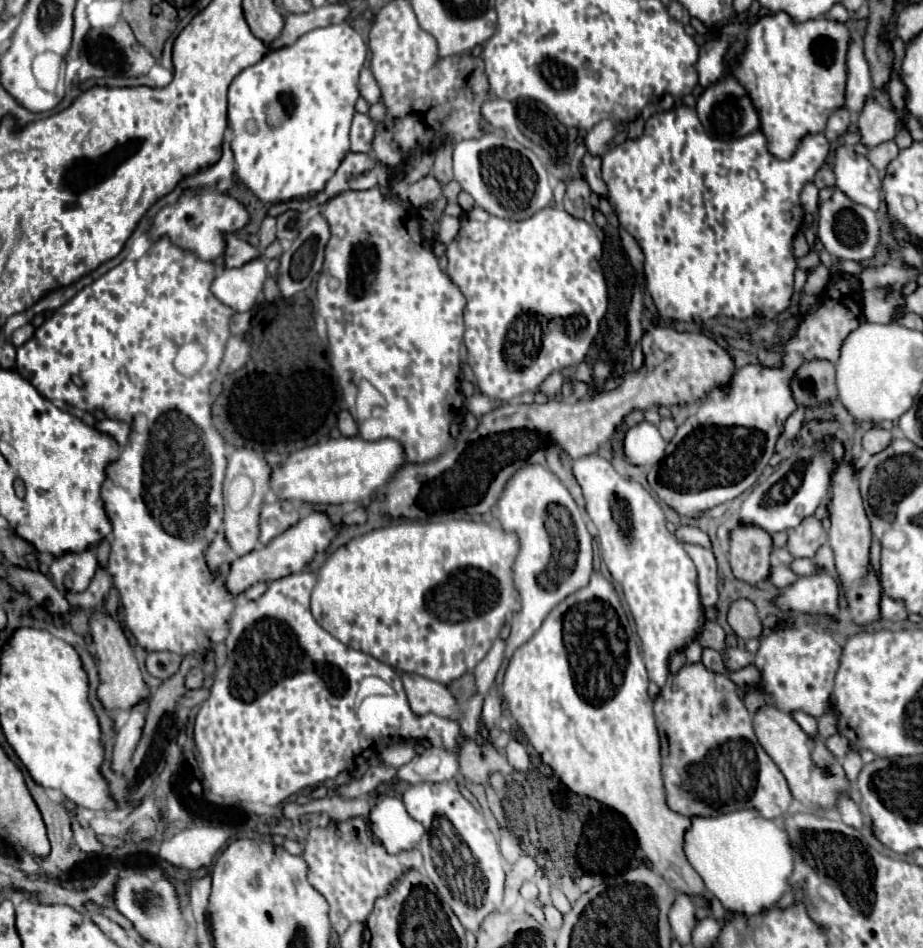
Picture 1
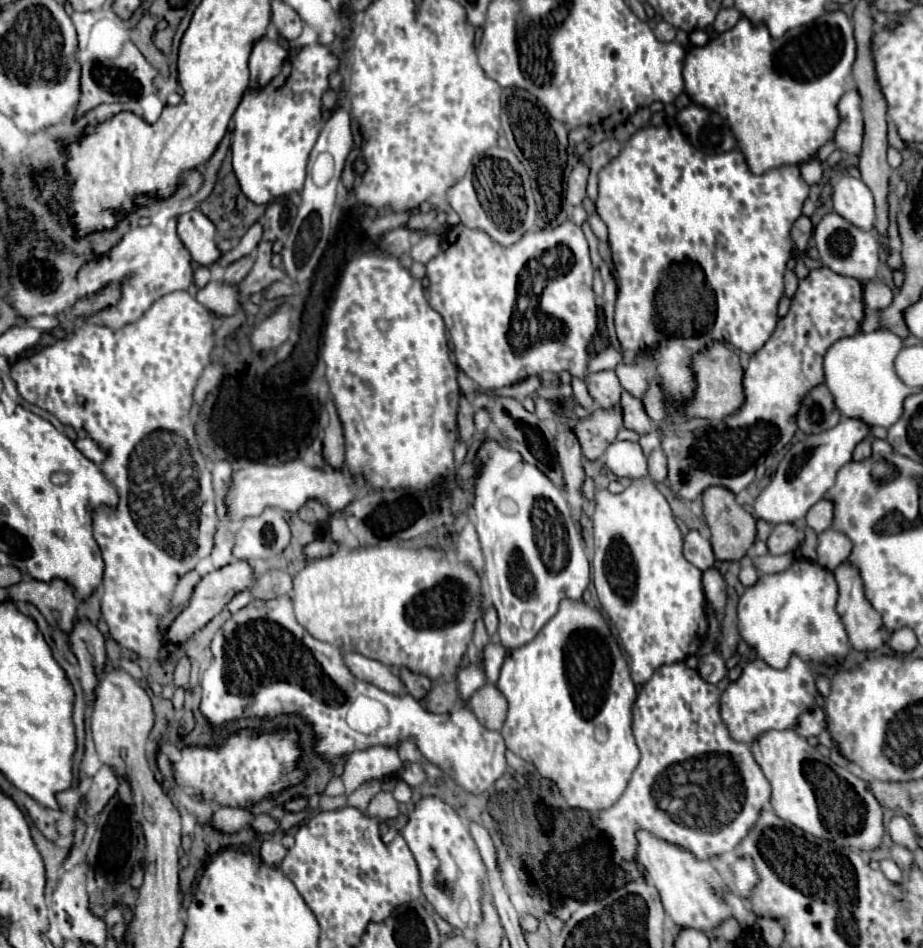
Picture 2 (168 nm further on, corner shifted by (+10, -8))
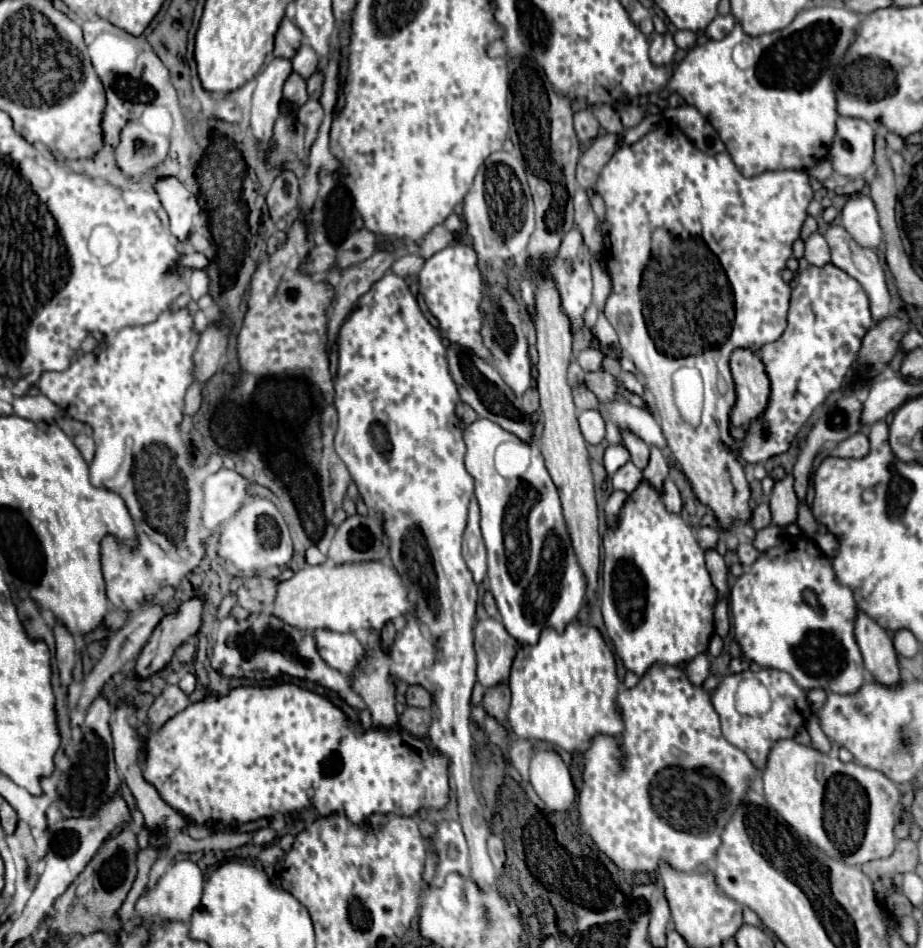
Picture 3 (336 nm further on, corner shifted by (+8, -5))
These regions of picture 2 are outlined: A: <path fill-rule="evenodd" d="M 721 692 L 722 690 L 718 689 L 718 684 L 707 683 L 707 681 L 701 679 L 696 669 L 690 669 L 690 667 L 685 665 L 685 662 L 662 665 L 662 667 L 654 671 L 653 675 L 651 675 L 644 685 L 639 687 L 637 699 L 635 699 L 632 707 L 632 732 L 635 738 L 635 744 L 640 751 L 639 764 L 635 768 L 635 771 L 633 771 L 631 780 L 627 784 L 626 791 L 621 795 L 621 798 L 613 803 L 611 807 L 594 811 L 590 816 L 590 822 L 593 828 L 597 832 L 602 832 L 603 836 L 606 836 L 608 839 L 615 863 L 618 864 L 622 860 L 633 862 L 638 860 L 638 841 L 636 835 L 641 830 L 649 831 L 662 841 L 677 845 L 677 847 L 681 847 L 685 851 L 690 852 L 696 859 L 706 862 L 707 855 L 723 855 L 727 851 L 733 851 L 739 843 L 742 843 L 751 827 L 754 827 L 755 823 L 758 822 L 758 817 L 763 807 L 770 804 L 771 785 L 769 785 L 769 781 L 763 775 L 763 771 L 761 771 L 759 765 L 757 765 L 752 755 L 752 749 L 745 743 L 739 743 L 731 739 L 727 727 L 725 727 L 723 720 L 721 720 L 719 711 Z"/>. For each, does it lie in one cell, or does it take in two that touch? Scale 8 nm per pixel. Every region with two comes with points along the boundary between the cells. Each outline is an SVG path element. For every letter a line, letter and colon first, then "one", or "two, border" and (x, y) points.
A: one

